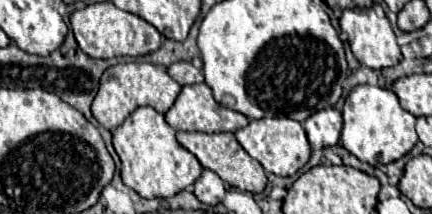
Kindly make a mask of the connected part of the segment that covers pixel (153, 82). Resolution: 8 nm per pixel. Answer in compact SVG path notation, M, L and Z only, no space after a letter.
M147 62L115 64L103 72L99 92L91 104L91 112L101 126L113 132L139 106L151 106L157 112L165 114L173 106L179 90L181 86L167 74L167 68L161 68L159 64L147 64Z

